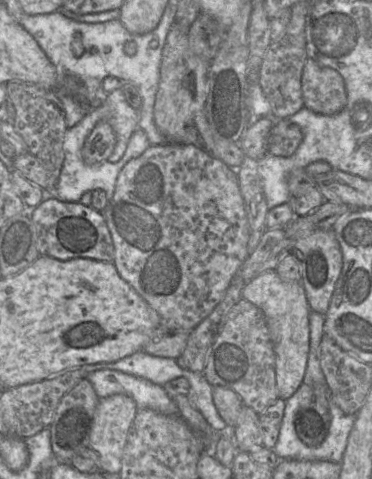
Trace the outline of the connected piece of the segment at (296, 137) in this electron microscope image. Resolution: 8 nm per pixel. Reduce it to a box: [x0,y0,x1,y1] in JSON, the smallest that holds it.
[268,119,303,157]

